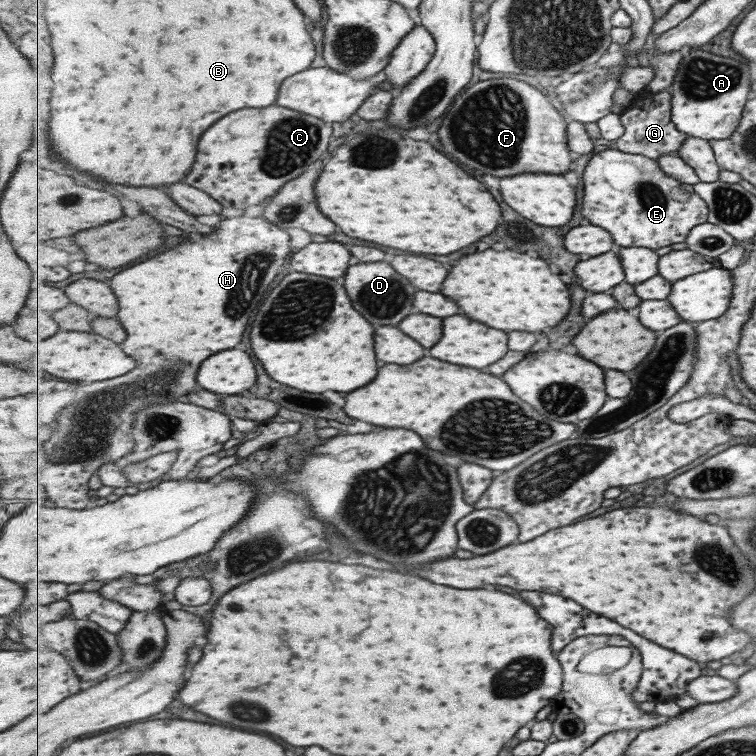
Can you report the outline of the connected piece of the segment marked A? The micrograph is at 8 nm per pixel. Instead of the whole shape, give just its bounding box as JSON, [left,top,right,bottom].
[671,49,753,140]

